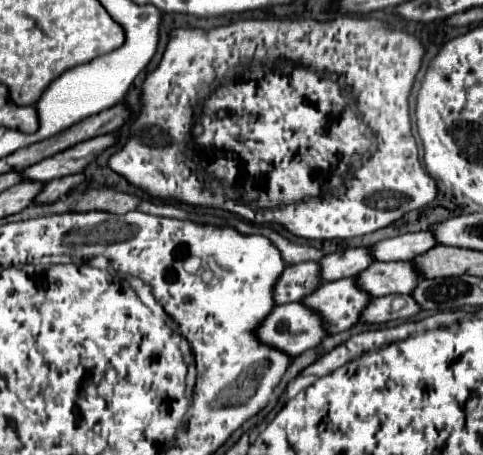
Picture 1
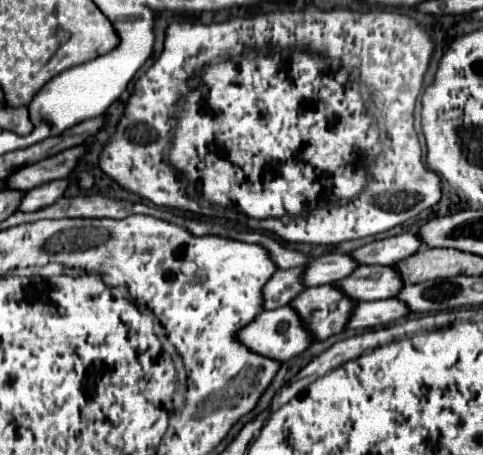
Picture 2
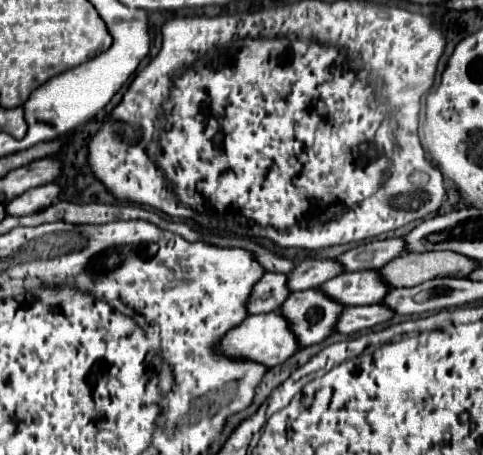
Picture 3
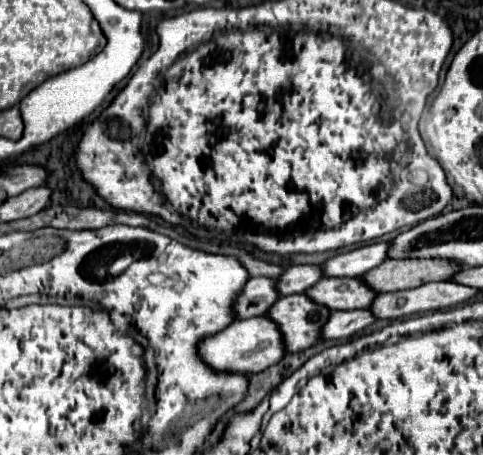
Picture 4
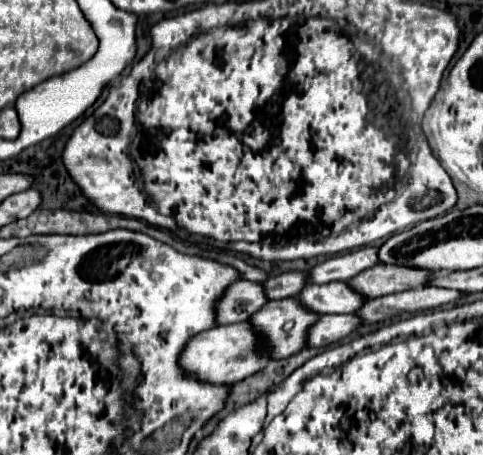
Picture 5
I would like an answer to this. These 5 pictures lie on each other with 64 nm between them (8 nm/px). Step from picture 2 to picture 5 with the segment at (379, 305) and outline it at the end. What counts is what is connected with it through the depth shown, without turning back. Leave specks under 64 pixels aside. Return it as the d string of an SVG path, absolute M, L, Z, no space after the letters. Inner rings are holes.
M326 314L326 316L318 318L318 322L314 322L314 326L310 326L308 336L306 336L306 346L322 348L322 346L334 344L334 342L346 338L358 326L360 326L360 322L358 322L358 316L354 316L354 314L342 314L342 316Z

